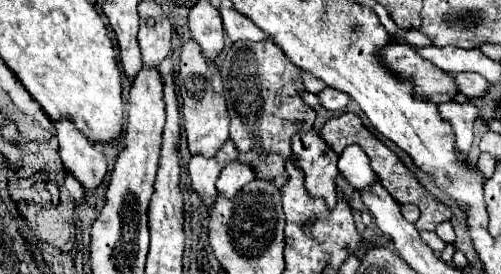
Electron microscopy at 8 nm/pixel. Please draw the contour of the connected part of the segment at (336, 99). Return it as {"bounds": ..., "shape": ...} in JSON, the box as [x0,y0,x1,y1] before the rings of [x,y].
{"bounds":[318,88,350,112],"shape":[[[324,88],[324,90],[318,94],[318,100],[320,100],[320,104],[322,104],[326,110],[340,112],[340,110],[350,102],[350,96],[346,96],[344,92],[338,92],[336,88]]]}

